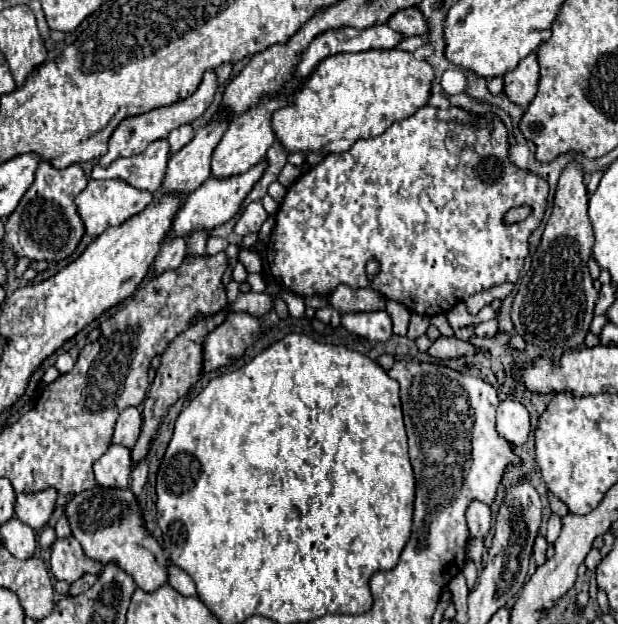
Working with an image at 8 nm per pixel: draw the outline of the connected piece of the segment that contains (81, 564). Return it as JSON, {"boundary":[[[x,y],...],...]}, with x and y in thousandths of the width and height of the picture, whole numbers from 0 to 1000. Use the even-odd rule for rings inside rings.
{"boundary":[[[118,859],[92,865],[83,875],[83,917],[92,929],[115,936],[134,920],[160,920],[163,913],[167,904],[141,894],[131,881],[131,872]]]}

